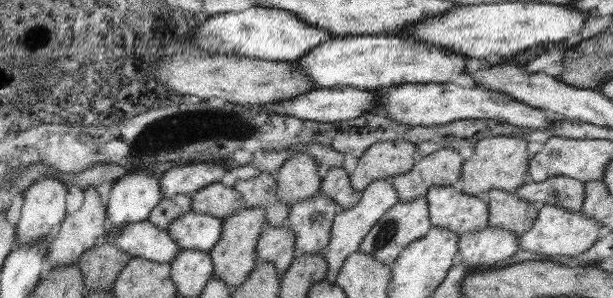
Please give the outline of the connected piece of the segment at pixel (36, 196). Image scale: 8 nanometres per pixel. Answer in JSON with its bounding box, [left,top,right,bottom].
[16,177,66,246]

